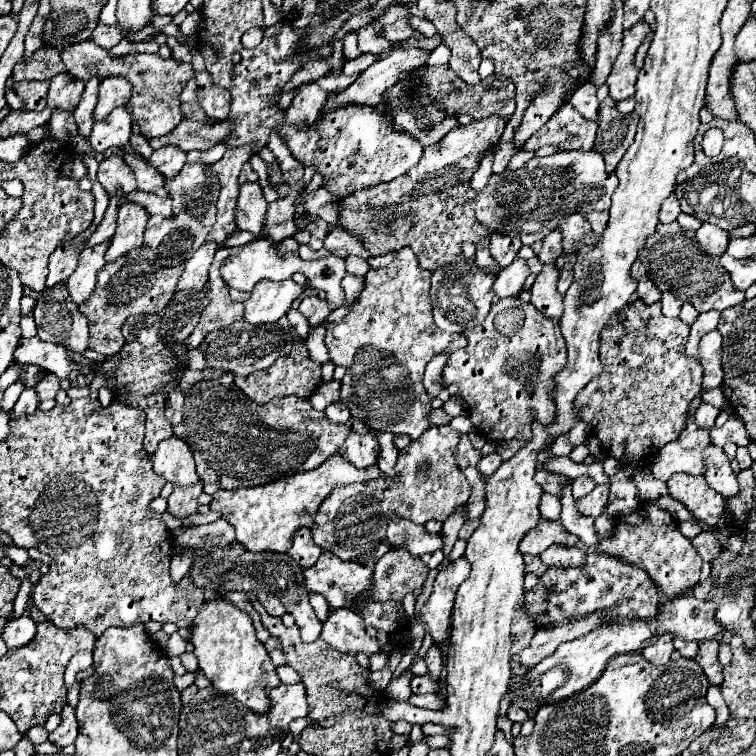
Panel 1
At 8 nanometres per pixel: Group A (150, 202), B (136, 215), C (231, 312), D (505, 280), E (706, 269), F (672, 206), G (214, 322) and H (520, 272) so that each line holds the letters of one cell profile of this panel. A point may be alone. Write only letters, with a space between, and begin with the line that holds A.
A
B
C G
D H
E
F

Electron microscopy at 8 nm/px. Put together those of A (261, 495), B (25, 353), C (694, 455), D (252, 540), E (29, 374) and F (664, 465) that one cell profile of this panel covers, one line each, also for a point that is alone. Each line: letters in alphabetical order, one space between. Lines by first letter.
A D
B
C F
E

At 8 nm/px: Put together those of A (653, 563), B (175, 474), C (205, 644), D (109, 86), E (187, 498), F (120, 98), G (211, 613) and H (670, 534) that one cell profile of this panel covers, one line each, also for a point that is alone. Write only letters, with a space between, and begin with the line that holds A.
A H
B
C G
D F
E

